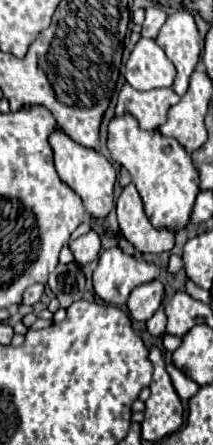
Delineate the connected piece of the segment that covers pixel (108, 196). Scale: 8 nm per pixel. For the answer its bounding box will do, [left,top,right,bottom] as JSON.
[49,129,115,223]

